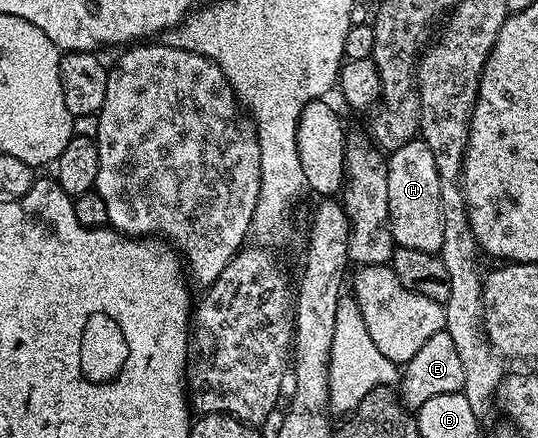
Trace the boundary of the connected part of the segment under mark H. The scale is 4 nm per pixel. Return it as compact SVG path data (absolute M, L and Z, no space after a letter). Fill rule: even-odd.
M421 137L389 151L386 163L388 172L388 216L390 231L395 243L404 248L438 254L444 240L444 220L440 200L440 176L436 172L436 155Z

